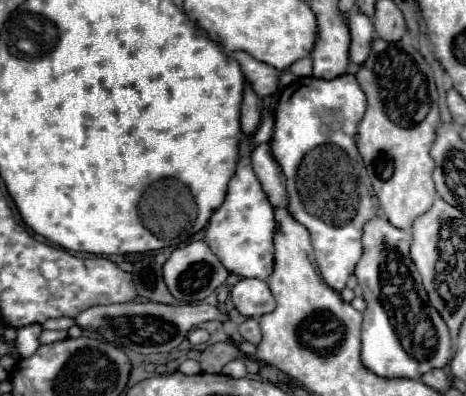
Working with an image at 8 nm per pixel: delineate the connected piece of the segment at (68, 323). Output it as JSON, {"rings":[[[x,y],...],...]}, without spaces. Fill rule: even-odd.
{"rings":[[[57,318],[57,320],[47,320],[45,324],[41,324],[43,329],[49,330],[67,330],[71,328],[75,322],[71,318]]]}

